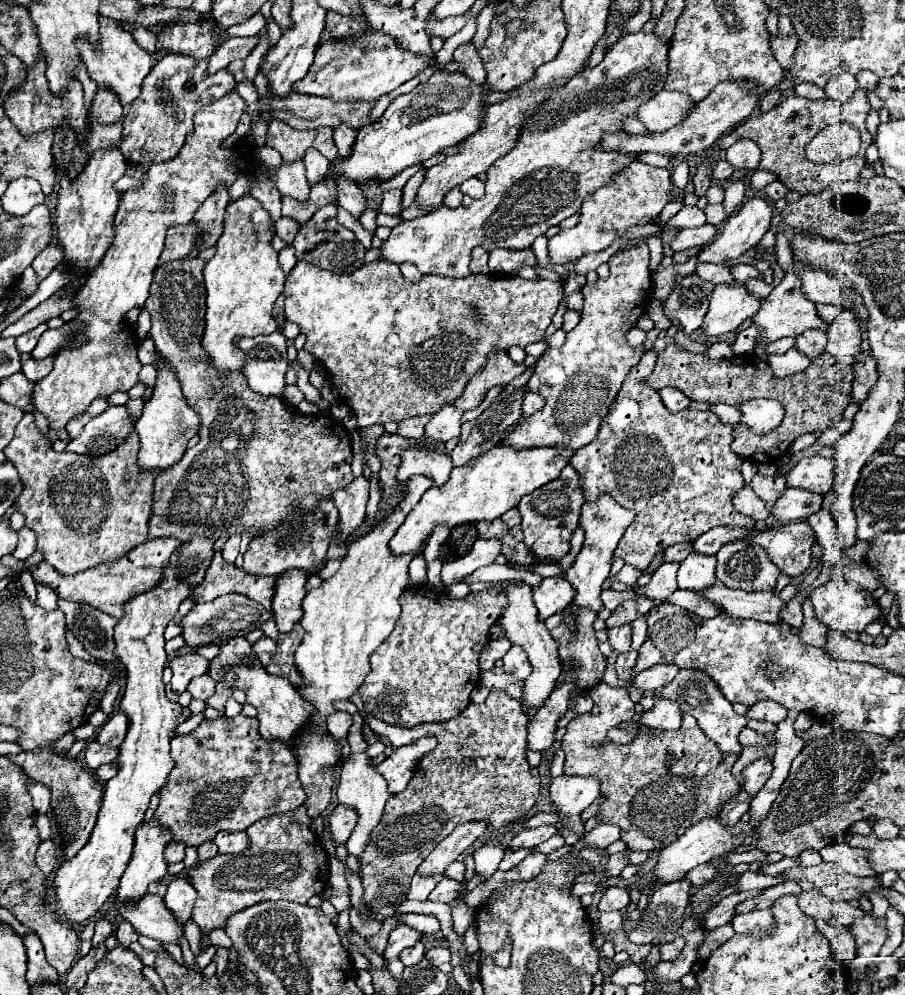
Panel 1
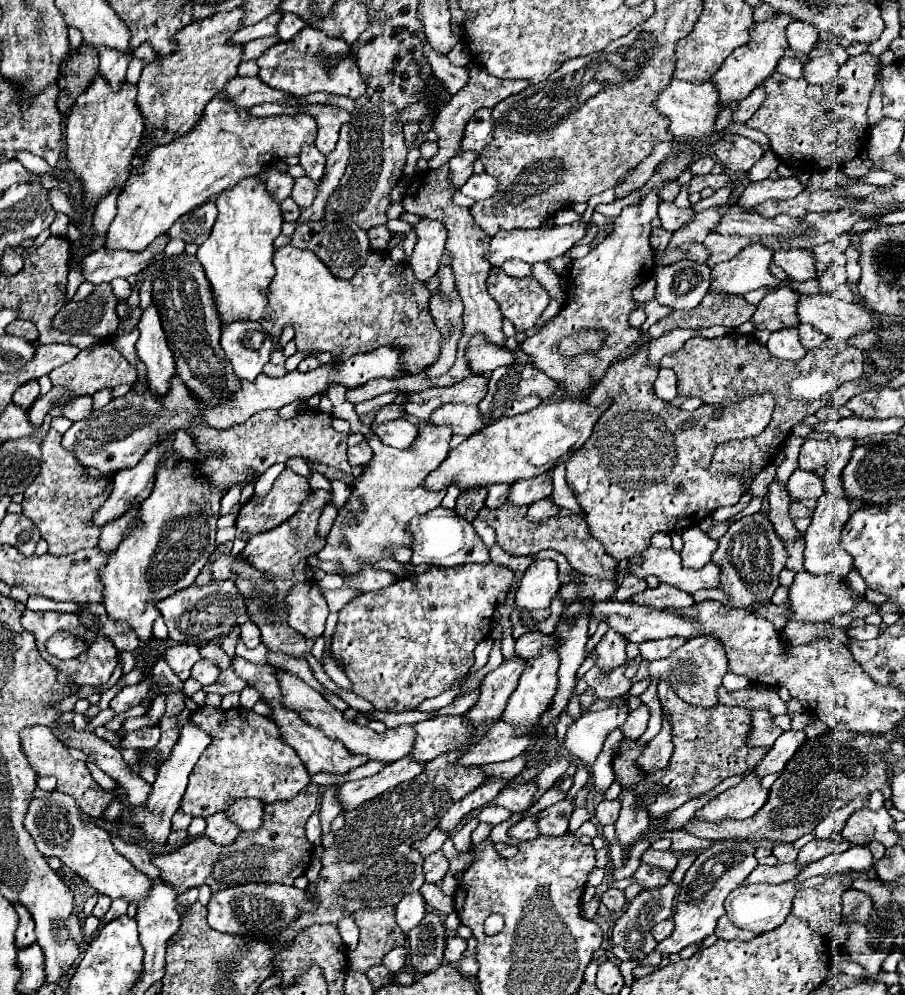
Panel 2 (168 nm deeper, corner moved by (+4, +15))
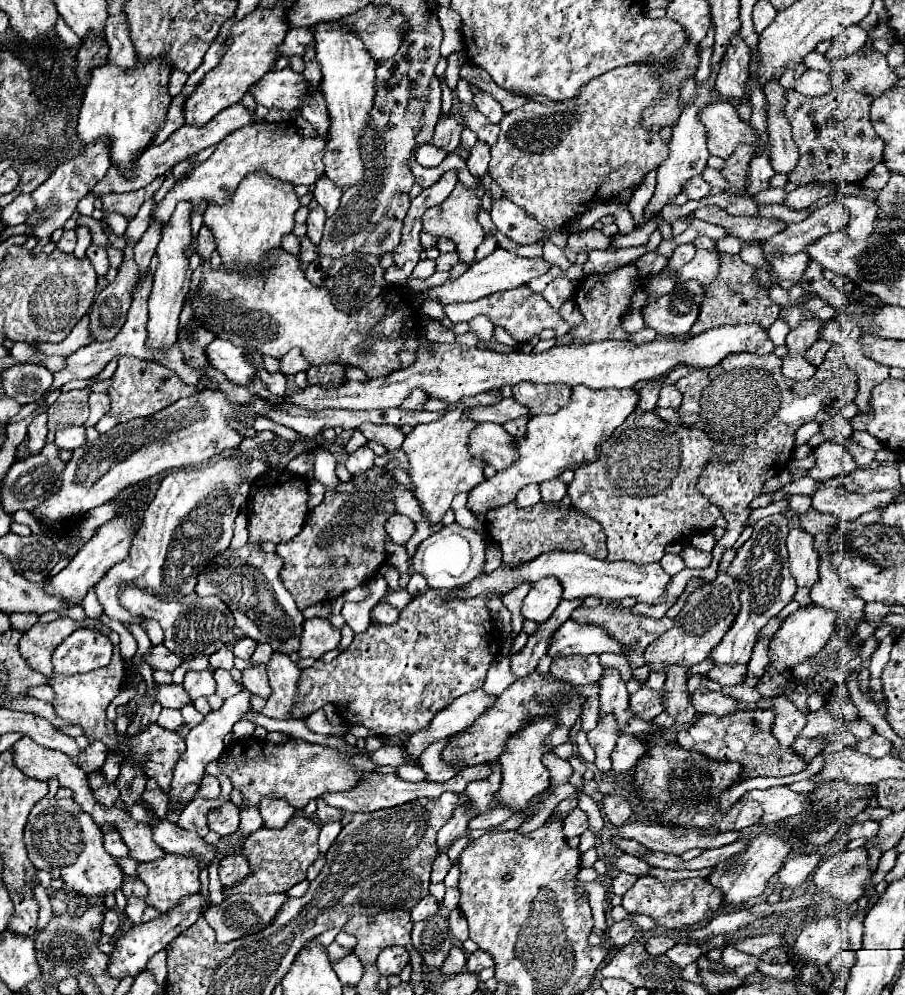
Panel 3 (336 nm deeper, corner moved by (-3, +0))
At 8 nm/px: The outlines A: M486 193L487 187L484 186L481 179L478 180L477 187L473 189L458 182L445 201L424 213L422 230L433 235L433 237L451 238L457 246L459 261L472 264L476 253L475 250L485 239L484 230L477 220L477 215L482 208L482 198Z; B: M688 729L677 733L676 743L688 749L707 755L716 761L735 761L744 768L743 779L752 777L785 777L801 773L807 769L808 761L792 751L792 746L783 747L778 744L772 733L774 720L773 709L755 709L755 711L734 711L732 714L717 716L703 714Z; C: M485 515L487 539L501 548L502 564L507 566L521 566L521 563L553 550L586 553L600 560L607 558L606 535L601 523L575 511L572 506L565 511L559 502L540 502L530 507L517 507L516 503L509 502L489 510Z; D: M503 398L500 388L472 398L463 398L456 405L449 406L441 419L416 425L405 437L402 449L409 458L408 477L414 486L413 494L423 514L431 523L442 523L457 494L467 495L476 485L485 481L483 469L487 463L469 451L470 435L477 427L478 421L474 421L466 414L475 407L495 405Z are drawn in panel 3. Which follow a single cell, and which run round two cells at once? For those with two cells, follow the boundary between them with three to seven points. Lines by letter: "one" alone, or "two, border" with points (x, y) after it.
A: one
B: one
C: one
D: one

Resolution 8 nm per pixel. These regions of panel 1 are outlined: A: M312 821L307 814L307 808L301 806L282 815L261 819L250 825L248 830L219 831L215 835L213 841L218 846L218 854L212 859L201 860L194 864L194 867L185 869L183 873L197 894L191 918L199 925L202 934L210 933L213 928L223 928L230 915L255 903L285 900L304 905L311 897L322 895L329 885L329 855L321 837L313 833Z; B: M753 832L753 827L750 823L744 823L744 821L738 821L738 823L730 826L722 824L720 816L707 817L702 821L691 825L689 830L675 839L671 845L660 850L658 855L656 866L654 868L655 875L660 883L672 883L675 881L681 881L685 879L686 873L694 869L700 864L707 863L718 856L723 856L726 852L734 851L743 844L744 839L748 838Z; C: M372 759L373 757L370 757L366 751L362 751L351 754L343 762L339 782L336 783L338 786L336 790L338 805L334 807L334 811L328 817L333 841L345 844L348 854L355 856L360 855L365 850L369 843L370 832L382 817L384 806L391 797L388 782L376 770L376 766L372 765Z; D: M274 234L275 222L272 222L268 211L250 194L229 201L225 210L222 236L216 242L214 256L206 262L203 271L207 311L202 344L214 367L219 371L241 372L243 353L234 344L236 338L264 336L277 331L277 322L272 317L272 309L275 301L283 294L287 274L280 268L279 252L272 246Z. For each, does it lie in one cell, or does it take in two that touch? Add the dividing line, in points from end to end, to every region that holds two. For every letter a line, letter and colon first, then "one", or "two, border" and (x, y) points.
A: two, border (247, 830), (250, 841), (247, 848), (240, 853), (218, 854)
B: one
C: two, border (338, 804), (343, 803), (351, 806), (356, 811), (358, 818), (345, 844)
D: one

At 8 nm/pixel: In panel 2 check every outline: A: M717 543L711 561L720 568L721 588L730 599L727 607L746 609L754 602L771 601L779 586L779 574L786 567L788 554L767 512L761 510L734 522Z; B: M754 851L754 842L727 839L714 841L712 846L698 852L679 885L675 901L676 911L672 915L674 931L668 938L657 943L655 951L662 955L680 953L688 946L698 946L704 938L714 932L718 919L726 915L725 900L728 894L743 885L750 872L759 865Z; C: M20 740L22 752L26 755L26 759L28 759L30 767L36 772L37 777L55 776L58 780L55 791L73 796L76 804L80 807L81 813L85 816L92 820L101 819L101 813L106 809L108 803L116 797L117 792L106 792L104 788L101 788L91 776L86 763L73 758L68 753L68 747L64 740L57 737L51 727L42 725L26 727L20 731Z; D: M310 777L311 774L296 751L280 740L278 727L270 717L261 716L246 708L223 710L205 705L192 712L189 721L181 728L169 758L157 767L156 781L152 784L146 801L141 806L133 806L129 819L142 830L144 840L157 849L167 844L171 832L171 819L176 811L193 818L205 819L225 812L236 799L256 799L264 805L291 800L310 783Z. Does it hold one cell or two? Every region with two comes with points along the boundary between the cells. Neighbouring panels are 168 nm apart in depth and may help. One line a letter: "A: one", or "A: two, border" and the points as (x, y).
A: one
B: one
C: one
D: two, border (189, 720), (204, 731), (210, 737), (210, 741), (189, 773), (178, 804), (179, 810)

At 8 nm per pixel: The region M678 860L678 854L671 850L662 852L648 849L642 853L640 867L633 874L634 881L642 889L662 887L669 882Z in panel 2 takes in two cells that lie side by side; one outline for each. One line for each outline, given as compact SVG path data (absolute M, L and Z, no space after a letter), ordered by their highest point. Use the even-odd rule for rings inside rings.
M648 849L642 853L641 863L649 864L658 867L666 872L672 872L678 864L678 854L673 853L671 850L657 851Z
M641 863L638 870L633 874L634 881L642 889L659 888L669 882L671 872L666 872L658 867Z

